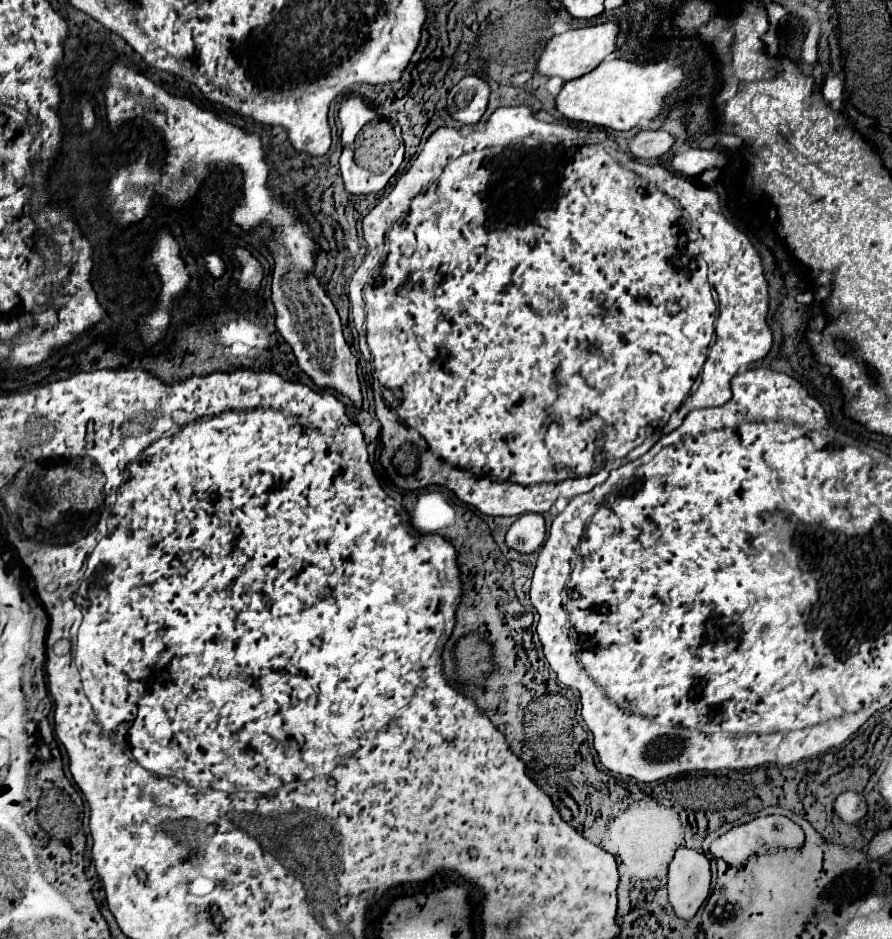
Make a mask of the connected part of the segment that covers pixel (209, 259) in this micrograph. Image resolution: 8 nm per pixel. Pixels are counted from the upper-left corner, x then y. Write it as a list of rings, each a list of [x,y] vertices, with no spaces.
[[[205,252],[204,258],[206,261],[206,270],[209,270],[209,274],[213,274],[213,276],[221,276],[221,274],[223,274],[225,264],[223,264],[223,260],[221,260],[219,256]]]

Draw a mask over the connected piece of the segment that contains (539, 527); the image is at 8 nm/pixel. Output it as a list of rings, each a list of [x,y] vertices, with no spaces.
[[[523,514],[507,530],[505,542],[511,550],[531,554],[545,542],[545,520],[541,514]]]

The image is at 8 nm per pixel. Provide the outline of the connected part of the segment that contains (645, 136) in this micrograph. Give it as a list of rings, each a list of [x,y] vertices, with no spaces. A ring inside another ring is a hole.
[[[641,130],[629,140],[629,152],[635,158],[657,158],[673,144],[673,136],[663,130]]]

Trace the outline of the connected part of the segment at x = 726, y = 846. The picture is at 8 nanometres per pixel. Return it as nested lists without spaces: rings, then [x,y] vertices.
[[[763,816],[753,822],[731,828],[727,834],[719,836],[711,844],[711,854],[715,858],[723,858],[729,866],[743,866],[749,858],[753,858],[761,848],[783,848],[783,850],[801,850],[803,830],[785,816]]]

